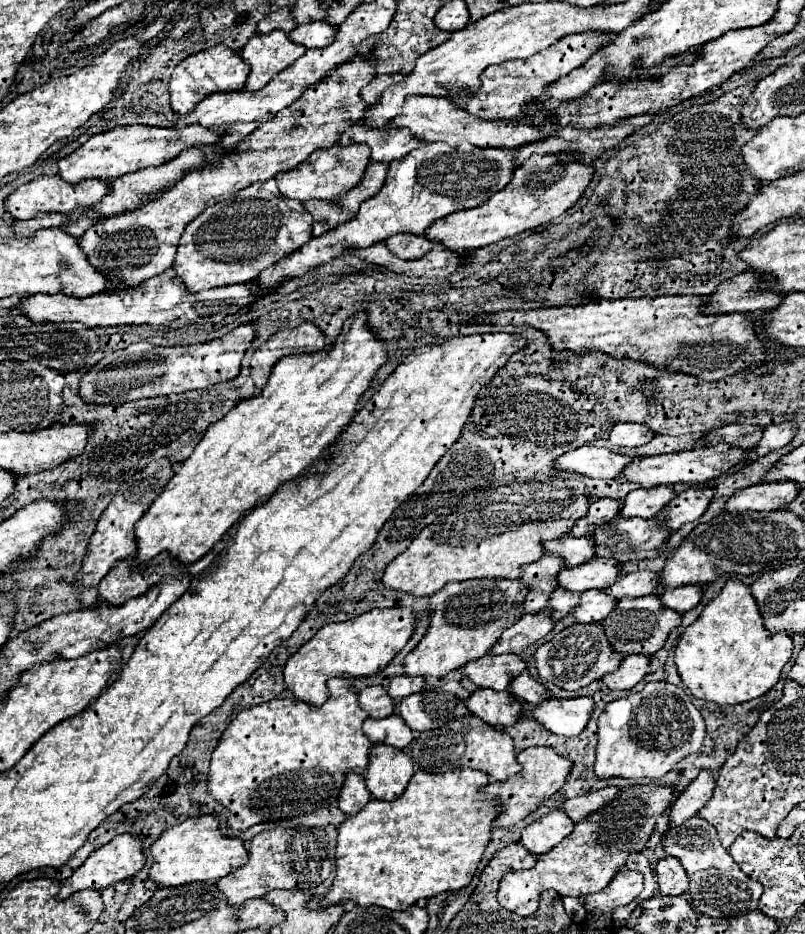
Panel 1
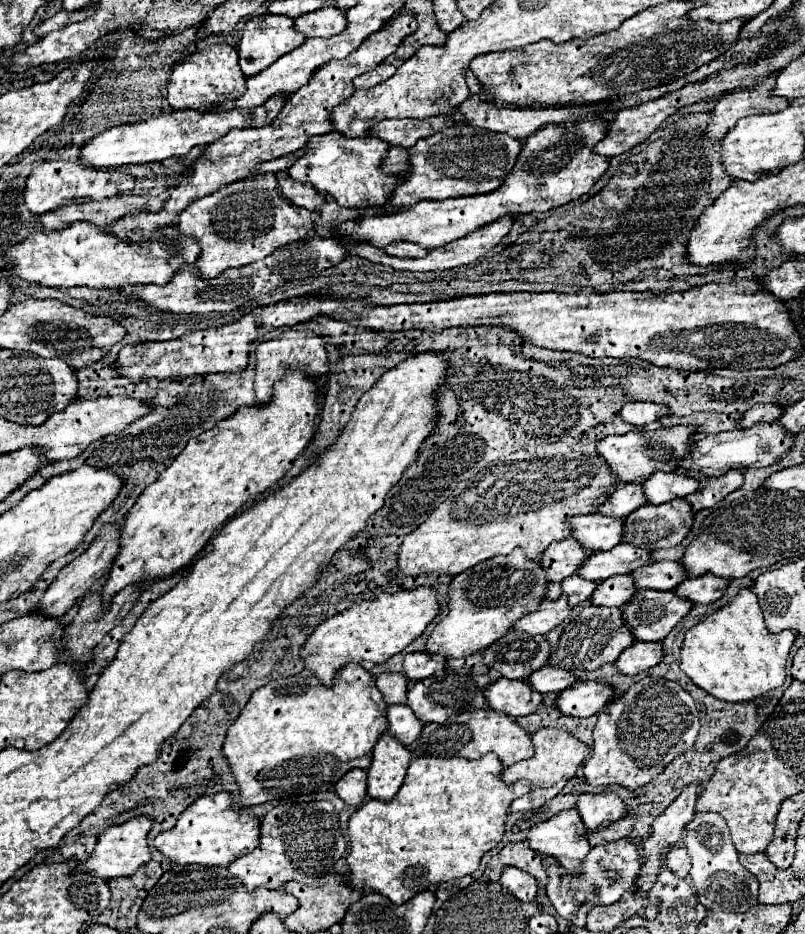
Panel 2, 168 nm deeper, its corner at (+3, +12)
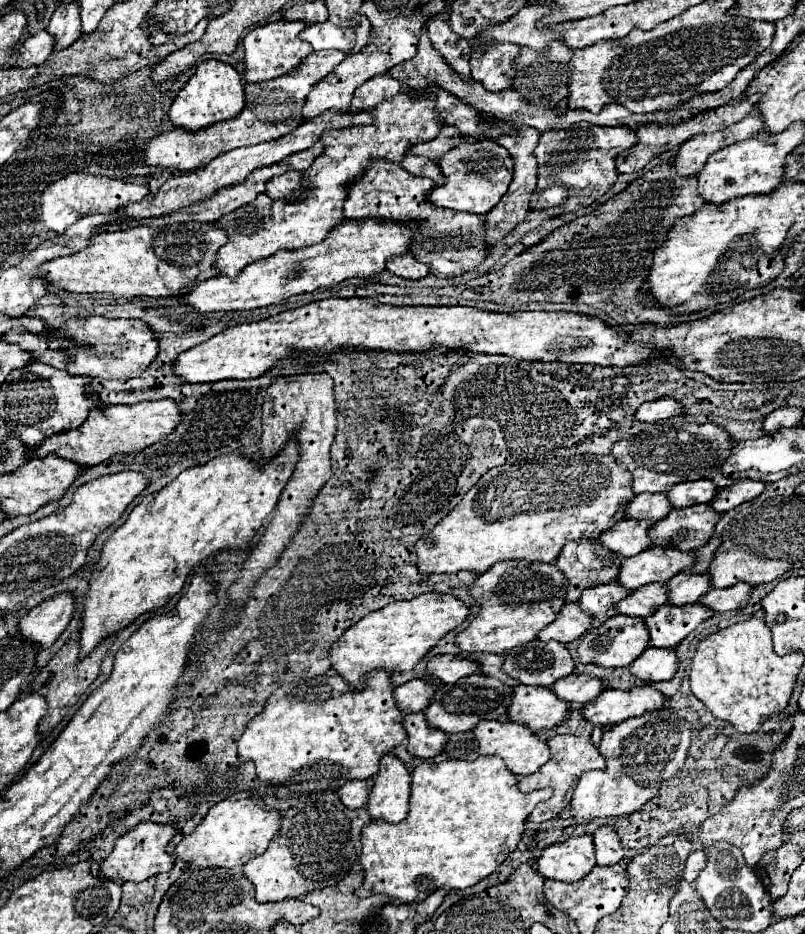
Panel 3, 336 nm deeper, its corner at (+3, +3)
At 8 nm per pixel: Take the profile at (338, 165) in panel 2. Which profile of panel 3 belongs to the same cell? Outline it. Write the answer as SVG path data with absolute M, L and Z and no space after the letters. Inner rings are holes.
M372 161L366 169L366 173L354 181L354 185L348 187L348 199L344 201L344 215L348 219L382 219L382 221L394 221L394 223L406 223L406 221L416 221L418 223L418 233L414 233L414 241L410 245L410 253L424 265L430 267L430 271L474 271L488 255L490 255L490 245L486 243L486 219L474 213L462 213L462 211L450 211L450 209L440 209L430 205L426 201L426 193L434 183L426 177L414 177L408 171L404 171L400 165L390 163L390 161Z

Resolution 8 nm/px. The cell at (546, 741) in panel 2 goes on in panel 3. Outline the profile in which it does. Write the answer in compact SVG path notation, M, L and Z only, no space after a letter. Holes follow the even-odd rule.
M556 735L556 737L548 739L548 747L550 747L552 759L546 765L542 765L542 769L538 769L534 775L528 775L528 777L520 779L520 791L522 793L530 793L534 789L544 789L544 787L550 787L554 791L552 799L536 805L536 809L528 817L528 821L532 821L532 823L542 823L542 821L554 819L562 809L566 809L570 805L570 799L572 799L572 789L574 789L574 785L578 783L578 779L584 771L606 769L606 761L604 761L604 757L600 755L600 751L596 749L596 745L592 743L590 737Z

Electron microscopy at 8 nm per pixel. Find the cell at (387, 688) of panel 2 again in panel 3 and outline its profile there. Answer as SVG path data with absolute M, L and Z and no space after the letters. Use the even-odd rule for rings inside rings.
M412 679L402 687L396 687L394 697L398 701L400 711L414 713L414 711L424 711L430 705L434 693L436 693L436 685L432 681Z

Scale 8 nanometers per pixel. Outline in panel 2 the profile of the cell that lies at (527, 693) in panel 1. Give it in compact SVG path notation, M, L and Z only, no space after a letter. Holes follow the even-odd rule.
M546 666L546 668L534 670L534 672L528 676L528 682L530 682L532 688L538 690L540 694L548 694L548 692L558 694L558 692L562 692L564 688L572 686L572 684L576 682L576 678L574 678L572 672Z

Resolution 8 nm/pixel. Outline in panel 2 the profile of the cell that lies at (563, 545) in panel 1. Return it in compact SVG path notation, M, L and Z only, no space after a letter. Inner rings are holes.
M586 514L586 516L574 516L570 520L572 536L586 548L586 552L596 550L610 550L616 544L622 542L622 520L608 518L602 514Z

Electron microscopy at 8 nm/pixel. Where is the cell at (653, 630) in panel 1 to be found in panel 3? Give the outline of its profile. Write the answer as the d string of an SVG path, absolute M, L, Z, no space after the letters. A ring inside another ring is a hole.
M700 603L694 605L664 605L654 615L646 617L646 627L650 631L650 645L652 647L678 647L688 633L692 633L702 621L714 615L712 609L706 609Z

